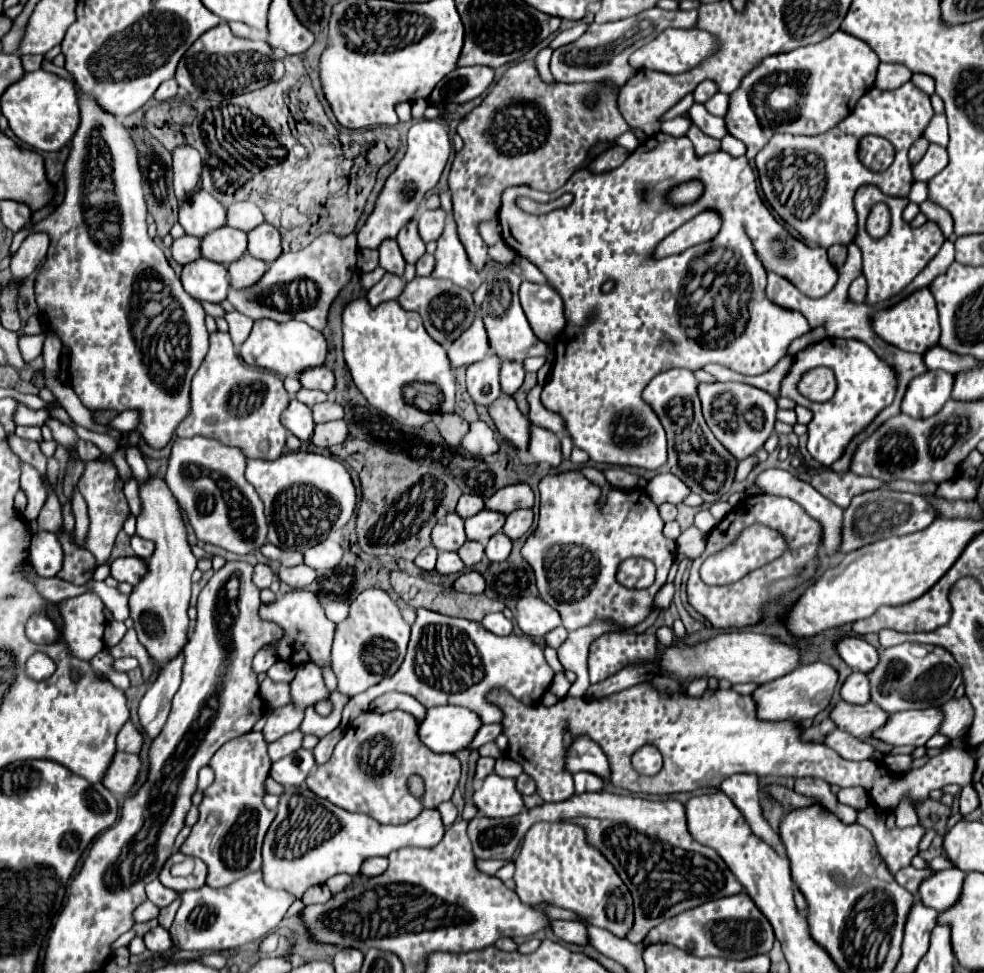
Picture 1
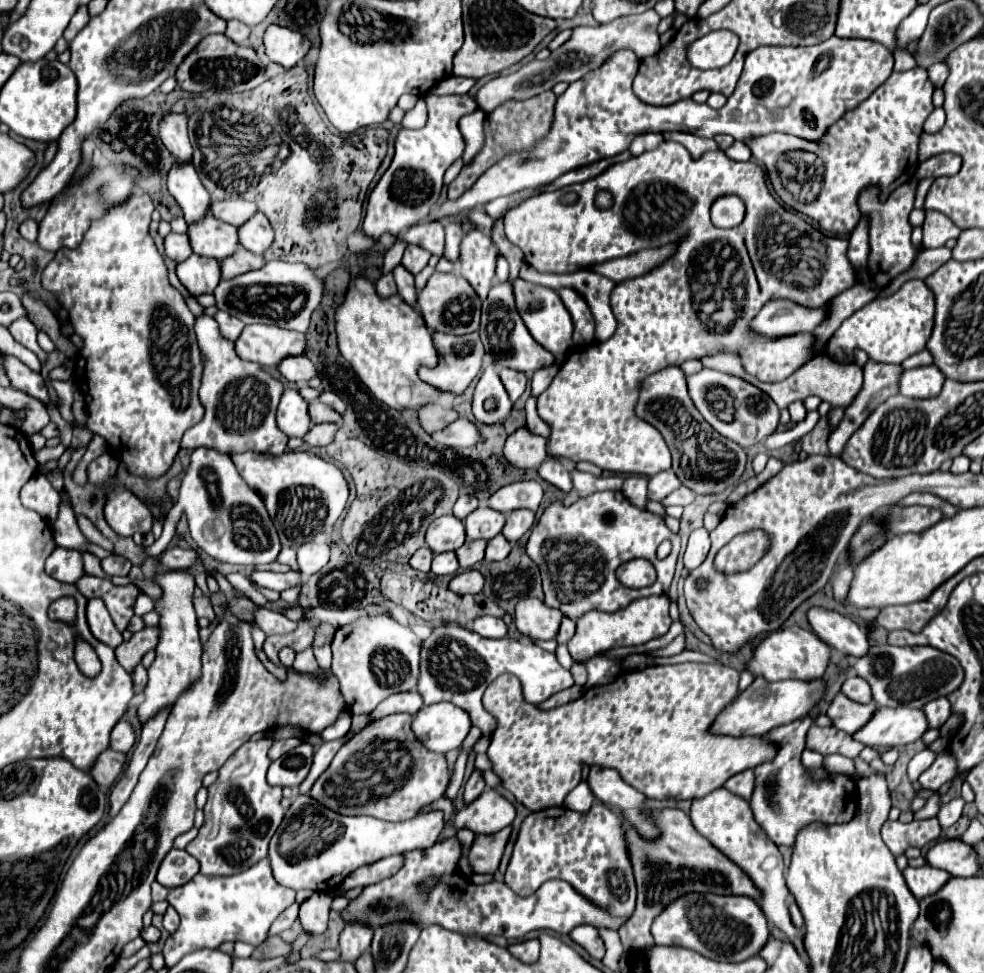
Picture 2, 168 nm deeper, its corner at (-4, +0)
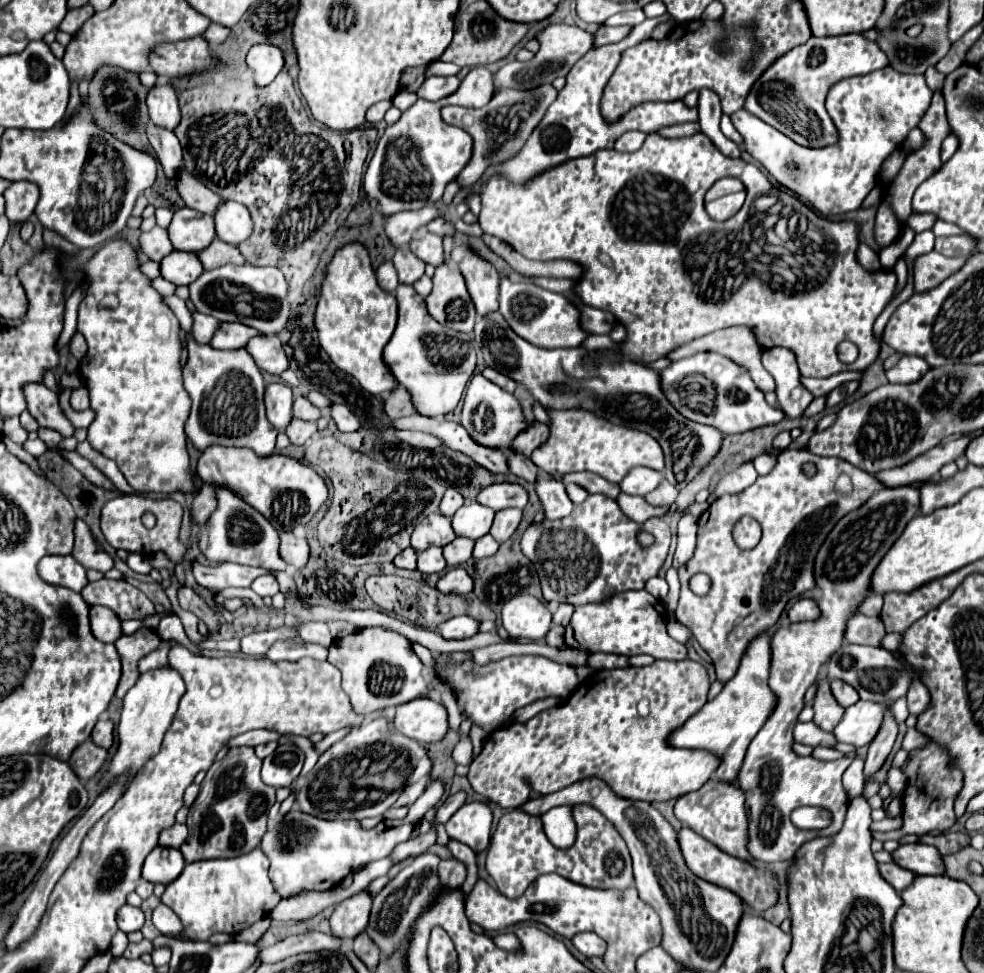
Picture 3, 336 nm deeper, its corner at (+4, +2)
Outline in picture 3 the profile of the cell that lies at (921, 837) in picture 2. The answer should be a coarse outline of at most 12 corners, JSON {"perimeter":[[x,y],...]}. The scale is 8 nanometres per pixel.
{"perimeter":[[936,743],[904,765],[904,825],[874,839],[950,831],[962,773]]}

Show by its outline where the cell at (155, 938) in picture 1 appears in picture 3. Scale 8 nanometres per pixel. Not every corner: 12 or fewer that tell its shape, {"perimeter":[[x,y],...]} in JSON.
{"perimeter":[[124,905],[118,911],[118,927],[124,933],[140,931],[144,913]]}

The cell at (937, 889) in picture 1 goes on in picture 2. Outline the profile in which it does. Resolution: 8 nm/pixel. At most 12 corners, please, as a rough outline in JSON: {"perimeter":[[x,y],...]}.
{"perimeter":[[930,865],[906,867],[902,875],[916,899],[936,893],[948,873]]}

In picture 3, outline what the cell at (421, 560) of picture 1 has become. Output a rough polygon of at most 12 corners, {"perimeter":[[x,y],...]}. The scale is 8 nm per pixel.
{"perimeter":[[404,549],[394,565],[402,569],[416,569],[416,551]]}

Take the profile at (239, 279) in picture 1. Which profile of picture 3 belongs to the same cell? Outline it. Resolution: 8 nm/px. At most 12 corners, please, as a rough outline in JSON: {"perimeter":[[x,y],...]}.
{"perimeter":[[220,239],[200,251],[206,271],[228,265],[244,265],[236,245]]}

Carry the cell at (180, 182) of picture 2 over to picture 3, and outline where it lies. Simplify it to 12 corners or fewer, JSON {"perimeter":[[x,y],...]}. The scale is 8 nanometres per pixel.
{"perimeter":[[148,125],[148,139],[166,177],[184,165],[172,131]]}

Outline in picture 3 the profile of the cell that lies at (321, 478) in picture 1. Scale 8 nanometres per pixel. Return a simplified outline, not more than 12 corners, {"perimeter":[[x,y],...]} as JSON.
{"perimeter":[[212,445],[198,475],[278,533],[328,501],[324,477],[288,455]]}

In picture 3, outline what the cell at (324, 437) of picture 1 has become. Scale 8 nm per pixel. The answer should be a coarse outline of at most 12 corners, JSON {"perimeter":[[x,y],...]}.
{"perimeter":[[292,419],[286,435],[294,445],[304,445],[316,431],[316,423]]}

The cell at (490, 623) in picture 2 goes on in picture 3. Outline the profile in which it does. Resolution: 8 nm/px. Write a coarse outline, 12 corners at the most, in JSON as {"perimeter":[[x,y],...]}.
{"perimeter":[[460,615],[442,623],[442,637],[466,639],[480,631],[480,621]]}

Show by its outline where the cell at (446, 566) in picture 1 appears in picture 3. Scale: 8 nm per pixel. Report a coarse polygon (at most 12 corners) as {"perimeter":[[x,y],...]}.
{"perimeter":[[440,547],[418,551],[418,571],[440,573],[446,561]]}

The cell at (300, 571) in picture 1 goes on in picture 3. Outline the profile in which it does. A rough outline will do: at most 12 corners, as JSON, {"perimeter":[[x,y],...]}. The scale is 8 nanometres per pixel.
{"perimeter":[[262,575],[252,581],[250,589],[260,597],[278,593],[274,575]]}

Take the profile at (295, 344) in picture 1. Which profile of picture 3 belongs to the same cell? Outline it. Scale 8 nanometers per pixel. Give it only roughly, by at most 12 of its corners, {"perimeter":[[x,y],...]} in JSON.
{"perimeter":[[222,323],[210,345],[240,349],[260,335],[240,323]]}

